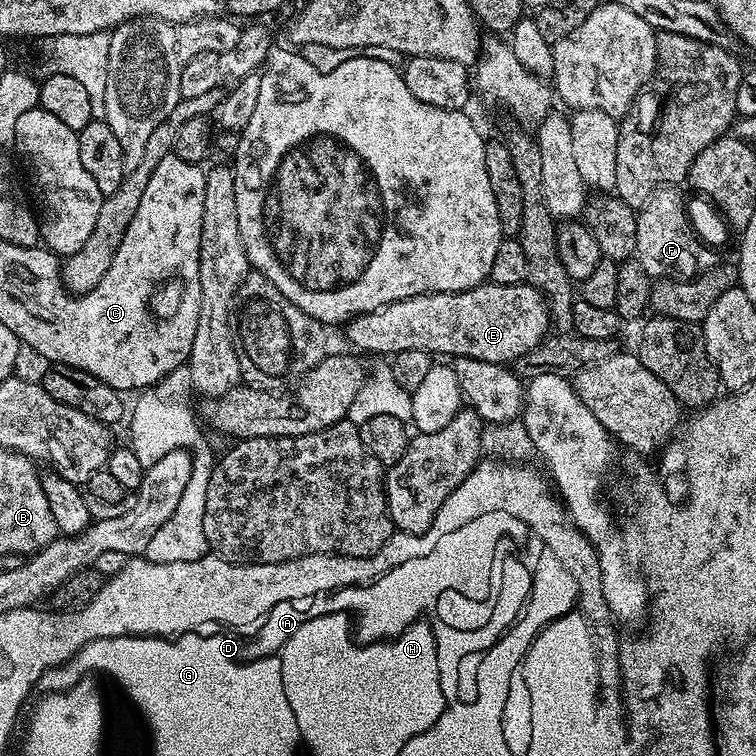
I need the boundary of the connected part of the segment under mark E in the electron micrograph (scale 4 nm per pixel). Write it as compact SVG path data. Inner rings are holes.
M485 282L465 292L424 292L420 296L390 302L373 312L364 312L361 316L352 317L347 321L347 328L348 340L360 354L377 352L378 355L388 358L402 350L420 348L423 352L431 352L440 358L465 356L508 366L530 350L534 350L534 346L541 344L544 337L549 335L550 317L547 300L532 284L525 282L502 286Z

